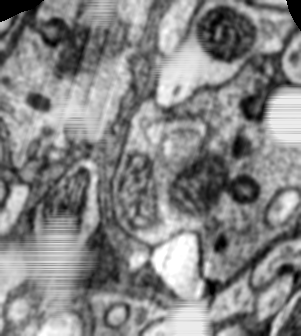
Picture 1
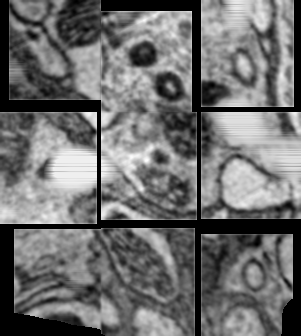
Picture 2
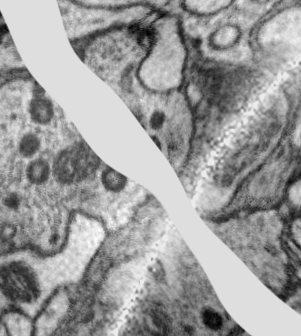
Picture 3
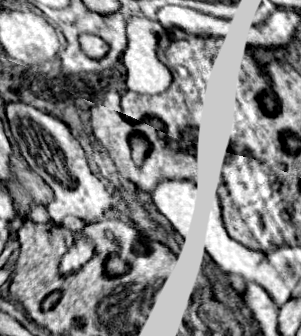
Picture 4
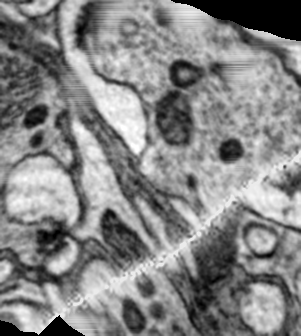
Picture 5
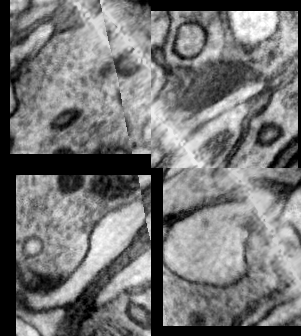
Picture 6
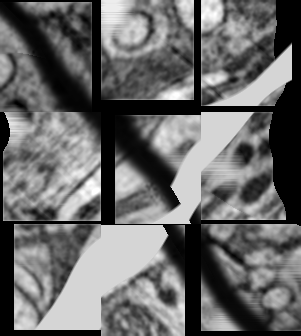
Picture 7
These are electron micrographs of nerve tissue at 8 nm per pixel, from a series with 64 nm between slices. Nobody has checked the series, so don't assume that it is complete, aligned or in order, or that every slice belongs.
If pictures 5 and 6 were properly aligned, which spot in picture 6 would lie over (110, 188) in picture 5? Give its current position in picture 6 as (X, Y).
(188, 179)

